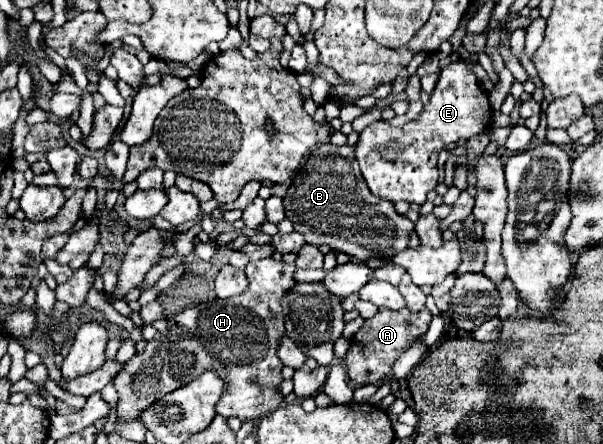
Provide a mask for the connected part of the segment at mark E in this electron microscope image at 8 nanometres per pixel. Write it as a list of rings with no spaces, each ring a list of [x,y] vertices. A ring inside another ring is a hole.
[[[458,60],[458,62],[448,64],[442,70],[442,76],[440,76],[428,104],[412,122],[404,124],[402,128],[392,128],[386,122],[380,122],[376,126],[368,124],[360,132],[360,138],[356,142],[356,160],[360,164],[362,176],[372,194],[386,198],[390,202],[406,200],[410,204],[424,204],[428,192],[434,190],[434,186],[438,184],[440,150],[446,146],[454,146],[460,138],[468,140],[470,136],[476,136],[490,126],[488,122],[490,122],[492,112],[488,112],[488,96],[484,96],[484,92],[480,92],[478,80],[476,80],[474,72],[468,70],[468,66],[470,66],[468,60]],[[374,130],[378,134],[384,130],[390,130],[390,140],[384,140],[378,144],[384,146],[388,156],[400,154],[402,160],[374,160]],[[394,130],[398,130],[396,138],[392,138]]]

